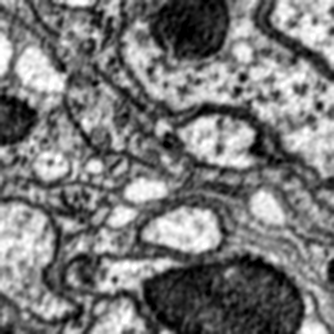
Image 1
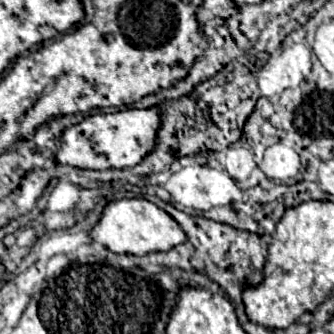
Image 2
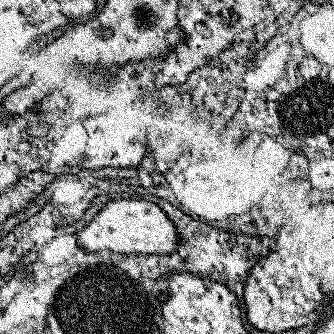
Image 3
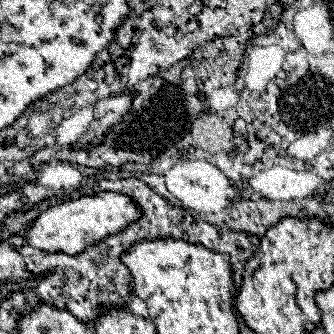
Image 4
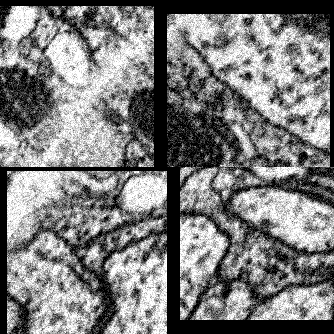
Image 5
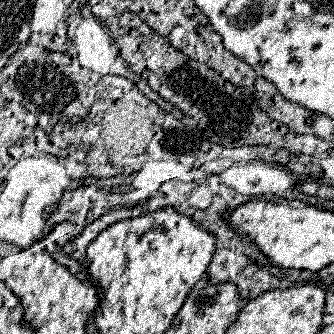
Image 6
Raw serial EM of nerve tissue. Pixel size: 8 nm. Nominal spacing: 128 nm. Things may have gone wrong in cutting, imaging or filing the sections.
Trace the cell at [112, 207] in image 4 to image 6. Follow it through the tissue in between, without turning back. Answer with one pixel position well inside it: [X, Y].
[292, 235]

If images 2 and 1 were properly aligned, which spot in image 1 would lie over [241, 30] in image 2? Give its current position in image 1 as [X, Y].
[92, 30]

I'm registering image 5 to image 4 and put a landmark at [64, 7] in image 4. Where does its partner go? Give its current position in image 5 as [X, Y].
[260, 26]

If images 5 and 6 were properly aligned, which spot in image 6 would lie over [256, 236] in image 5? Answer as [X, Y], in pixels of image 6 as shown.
[234, 249]

